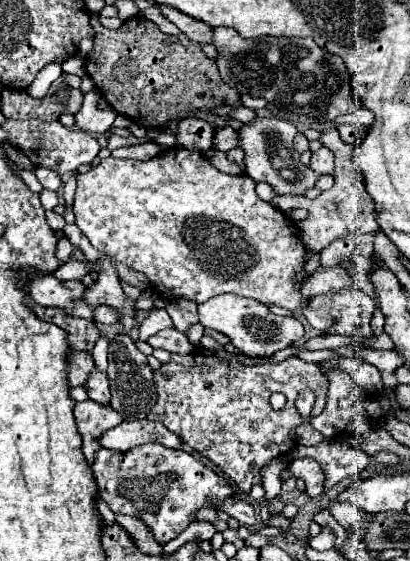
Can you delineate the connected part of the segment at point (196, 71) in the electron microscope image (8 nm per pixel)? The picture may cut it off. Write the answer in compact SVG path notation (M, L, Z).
M92 16L92 28L96 32L94 36L94 50L86 58L86 70L94 84L102 90L104 100L118 112L128 116L134 124L140 124L148 130L164 130L178 114L196 116L200 120L210 122L216 126L226 126L232 118L230 116L218 116L214 114L216 108L224 106L242 106L240 94L226 86L218 74L218 68L212 64L212 60L202 52L202 46L188 40L184 34L168 36L158 30L158 26L142 16L134 16L126 20L118 30L108 30L98 22L98 16Z

